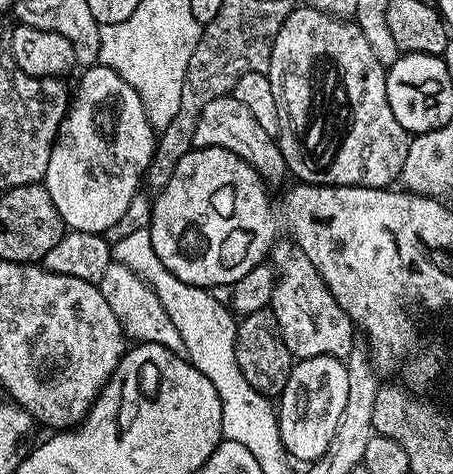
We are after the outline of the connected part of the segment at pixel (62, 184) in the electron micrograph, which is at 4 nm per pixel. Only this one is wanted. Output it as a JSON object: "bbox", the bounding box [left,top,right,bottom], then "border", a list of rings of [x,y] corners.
{"bbox":[44,63,156,231],"border":[[[95,63],[81,70],[82,78],[78,81],[78,90],[73,90],[72,100],[69,102],[66,110],[66,118],[62,121],[62,126],[58,128],[58,135],[54,139],[54,146],[50,152],[48,159],[48,171],[44,178],[46,190],[52,195],[52,201],[56,203],[56,211],[60,211],[62,216],[62,224],[67,230],[82,231],[87,227],[102,227],[98,225],[106,225],[110,221],[110,205],[126,205],[134,197],[134,192],[138,189],[138,180],[143,180],[144,174],[150,168],[150,161],[154,158],[154,146],[156,144],[156,131],[150,126],[148,115],[144,111],[144,103],[130,84],[127,83],[121,75],[108,66]]]}

